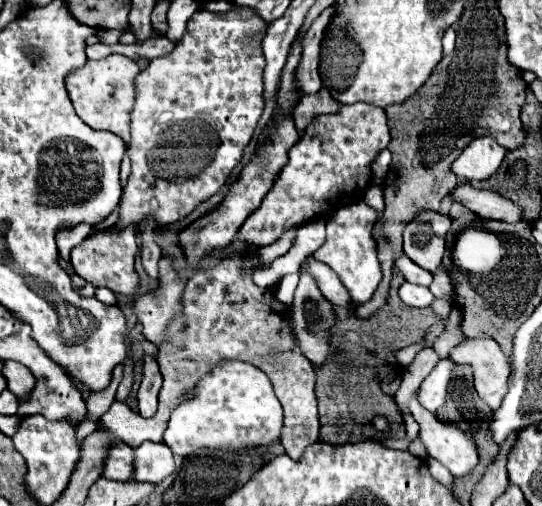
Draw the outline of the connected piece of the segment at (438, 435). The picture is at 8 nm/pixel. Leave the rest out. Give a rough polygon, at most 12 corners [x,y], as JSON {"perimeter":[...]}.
{"perimeter":[[420,405],[409,408],[420,423],[430,457],[458,479],[479,462],[472,433],[440,425]]}

